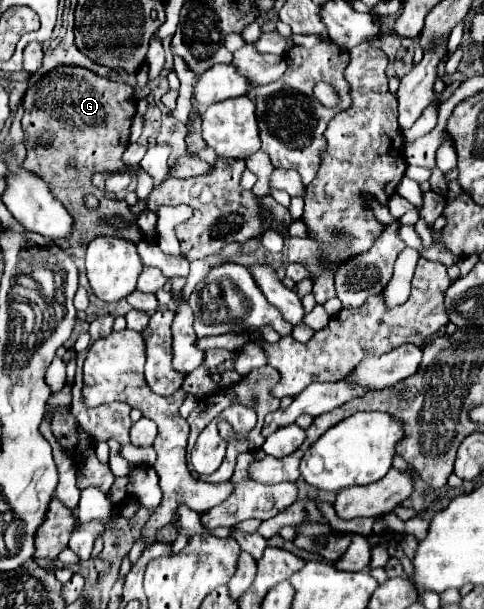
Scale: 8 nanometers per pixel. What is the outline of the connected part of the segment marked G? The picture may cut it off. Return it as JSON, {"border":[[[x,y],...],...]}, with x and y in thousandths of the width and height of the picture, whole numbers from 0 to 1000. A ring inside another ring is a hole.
{"border":[[[124,107],[103,120],[87,123],[79,136],[66,136],[50,153],[45,176],[50,176],[50,238],[58,245],[58,258],[50,264],[62,284],[74,284],[91,294],[103,317],[132,333],[132,340],[153,356],[153,376],[140,392],[116,396],[149,422],[174,422],[182,399],[198,386],[252,386],[277,399],[293,392],[281,369],[264,369],[256,379],[240,373],[207,373],[223,356],[256,356],[269,363],[273,350],[264,337],[248,340],[178,340],[178,320],[194,320],[207,327],[202,310],[190,300],[194,284],[231,284],[248,281],[252,274],[252,251],[269,235],[269,195],[277,192],[281,169],[269,169],[269,156],[277,146],[260,136],[231,133],[219,126],[198,123],[194,117],[161,107]],[[70,146],[83,146],[79,153]],[[157,261],[157,278],[140,278],[136,264]]]}

